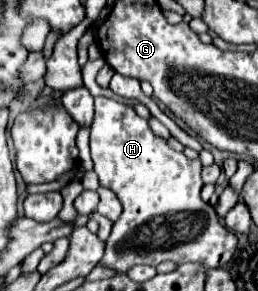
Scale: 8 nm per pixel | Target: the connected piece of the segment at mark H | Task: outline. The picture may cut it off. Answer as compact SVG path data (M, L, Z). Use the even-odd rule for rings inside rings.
M96 98L96 114L90 130L90 152L92 152L94 172L100 178L100 186L110 188L118 196L124 208L124 212L112 226L112 232L106 240L106 252L100 264L116 272L128 272L136 264L158 266L164 260L172 260L176 264L200 262L206 268L224 268L230 262L230 258L236 252L238 238L234 232L226 230L220 224L214 206L206 204L200 198L200 188L202 188L200 160L190 160L184 154L174 152L164 138L152 132L148 122L140 118L134 112L134 108L118 104L108 98Z

